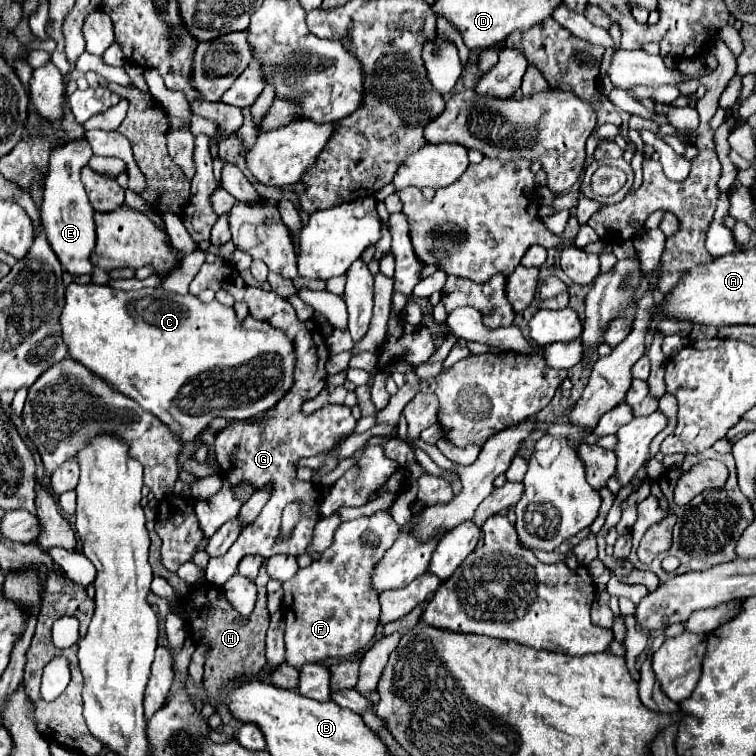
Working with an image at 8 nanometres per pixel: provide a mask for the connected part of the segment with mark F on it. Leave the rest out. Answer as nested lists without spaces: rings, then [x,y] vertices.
[[[379,510],[371,516],[359,516],[355,520],[343,522],[335,536],[333,544],[321,554],[319,560],[313,560],[311,566],[301,568],[291,580],[283,582],[283,602],[281,614],[285,622],[285,662],[301,670],[309,662],[321,662],[327,658],[345,658],[353,656],[359,650],[367,648],[379,626],[379,592],[371,584],[371,576],[379,560],[397,540],[399,526],[387,510]]]

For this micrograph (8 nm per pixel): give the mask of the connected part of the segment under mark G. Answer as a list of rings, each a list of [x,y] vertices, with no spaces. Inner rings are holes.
[[[245,286],[243,302],[251,308],[251,314],[257,320],[269,322],[273,328],[283,330],[285,336],[291,338],[293,348],[295,348],[295,384],[273,408],[263,412],[261,420],[257,420],[257,422],[255,420],[231,420],[229,426],[225,426],[215,436],[215,454],[217,454],[217,460],[219,460],[225,480],[223,480],[223,488],[213,498],[205,500],[203,506],[195,506],[195,514],[199,518],[203,532],[215,532],[223,522],[227,522],[231,516],[235,516],[239,512],[241,504],[231,494],[231,488],[237,482],[249,480],[255,488],[261,488],[267,482],[273,484],[273,494],[271,494],[269,502],[263,506],[257,520],[243,530],[240,539],[235,541],[234,547],[231,547],[226,554],[209,560],[205,578],[207,578],[207,582],[219,584],[219,586],[223,586],[231,578],[231,574],[237,572],[237,564],[247,554],[259,554],[263,558],[269,558],[273,554],[287,552],[293,556],[301,556],[307,550],[307,546],[311,544],[311,538],[313,538],[313,524],[315,524],[315,514],[319,512],[321,490],[317,492],[317,488],[313,488],[309,482],[297,480],[295,462],[299,458],[315,456],[323,450],[333,448],[335,442],[343,440],[355,428],[355,418],[351,416],[351,408],[347,408],[343,404],[327,404],[309,416],[303,412],[303,404],[307,400],[315,398],[323,390],[325,376],[327,376],[325,362],[329,358],[329,350],[327,350],[321,330],[317,332],[317,324],[313,320],[301,322],[295,314],[295,308],[291,306],[291,302],[275,296],[275,292],[271,292],[271,290]],[[293,500],[301,500],[303,516],[299,520],[299,526],[295,526],[291,540],[279,542],[277,536],[279,536],[281,512]]]

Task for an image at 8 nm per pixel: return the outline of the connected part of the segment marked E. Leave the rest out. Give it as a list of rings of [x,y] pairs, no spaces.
[[[85,138],[79,142],[59,144],[51,150],[47,176],[45,176],[45,200],[41,208],[41,220],[53,252],[57,254],[63,268],[71,274],[93,274],[93,264],[89,260],[95,240],[93,208],[79,178],[81,168],[89,162],[91,156],[93,150]]]

